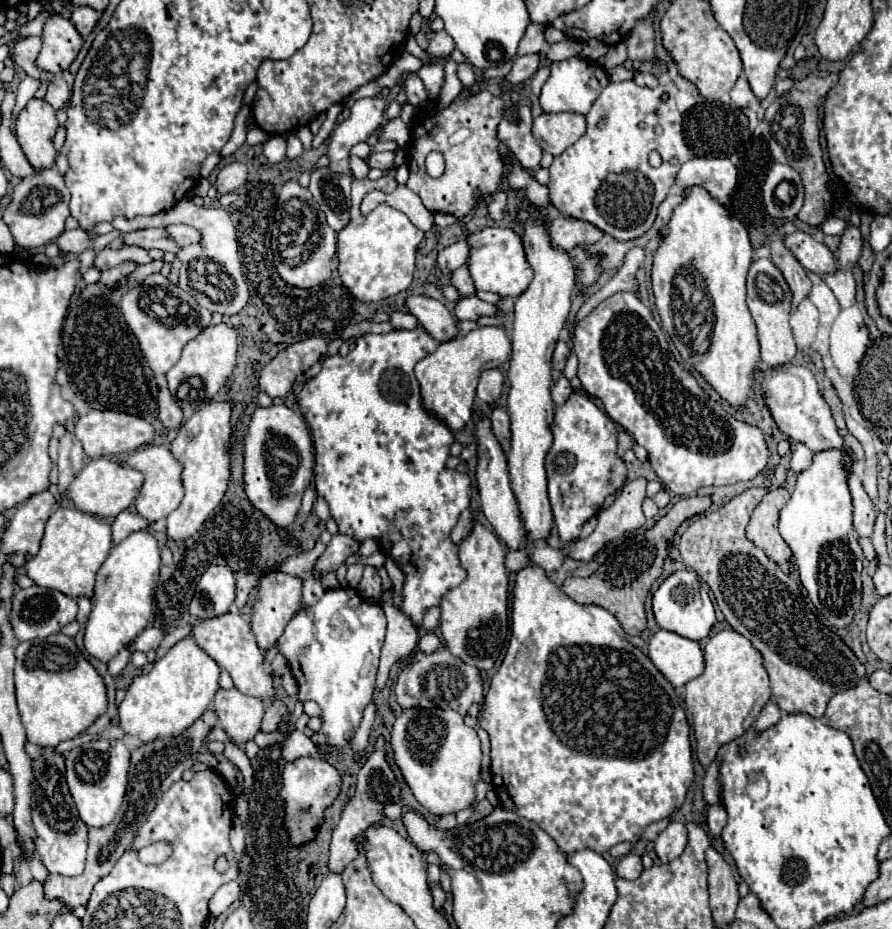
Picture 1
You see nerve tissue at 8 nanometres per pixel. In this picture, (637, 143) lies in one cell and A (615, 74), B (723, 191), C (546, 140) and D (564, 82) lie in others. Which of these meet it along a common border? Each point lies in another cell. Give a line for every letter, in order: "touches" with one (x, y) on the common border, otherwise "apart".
A: touches (621, 81)
B: touches (680, 168)
C: touches (576, 141)
D: touches (596, 99)

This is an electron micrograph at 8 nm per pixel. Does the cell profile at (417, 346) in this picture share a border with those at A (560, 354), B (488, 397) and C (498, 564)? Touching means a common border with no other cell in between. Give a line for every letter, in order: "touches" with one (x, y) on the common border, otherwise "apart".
A: apart
B: apart
C: touches (464, 577)

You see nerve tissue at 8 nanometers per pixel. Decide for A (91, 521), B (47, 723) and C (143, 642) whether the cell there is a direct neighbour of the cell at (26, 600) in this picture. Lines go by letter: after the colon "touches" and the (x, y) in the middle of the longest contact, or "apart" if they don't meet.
A: touches (56, 590)
B: touches (40, 638)
C: apart

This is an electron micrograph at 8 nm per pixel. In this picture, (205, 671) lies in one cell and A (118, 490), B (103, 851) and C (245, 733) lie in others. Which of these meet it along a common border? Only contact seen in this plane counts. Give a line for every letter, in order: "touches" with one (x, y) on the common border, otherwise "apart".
A: apart
B: touches (177, 734)
C: touches (214, 697)

